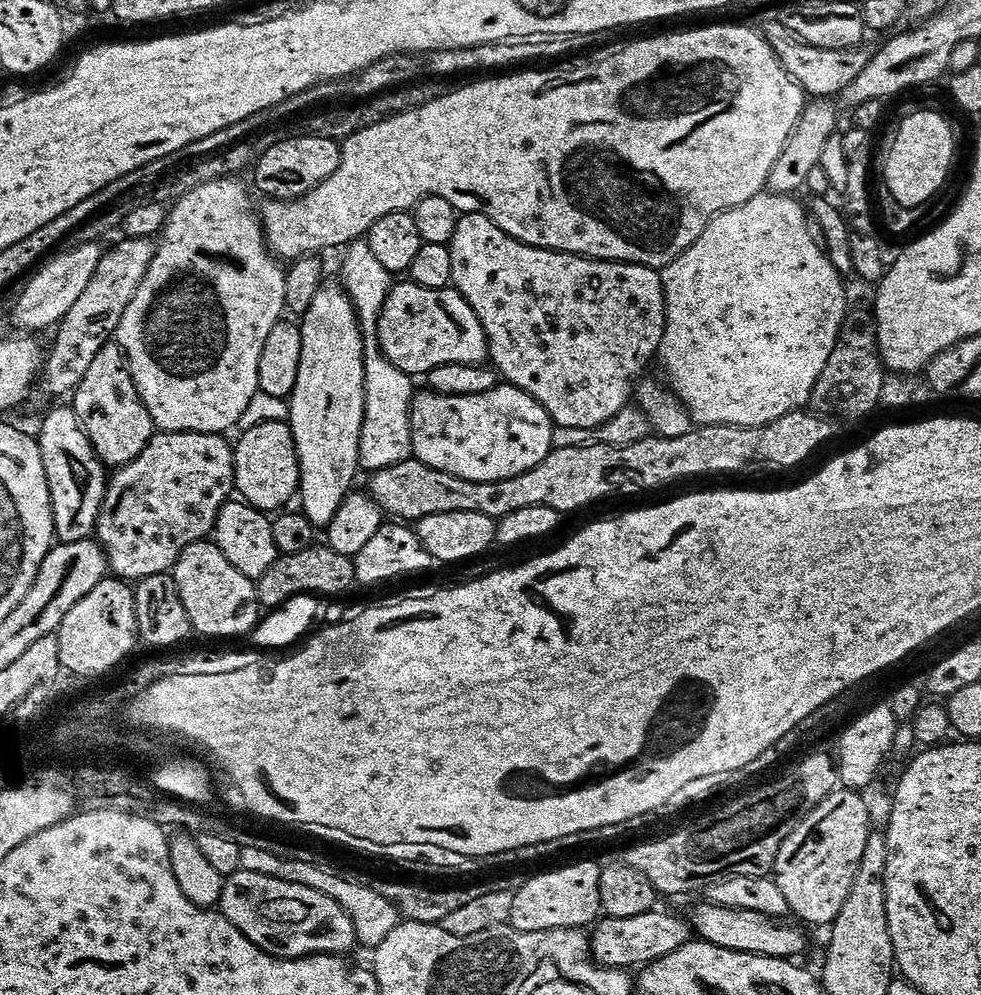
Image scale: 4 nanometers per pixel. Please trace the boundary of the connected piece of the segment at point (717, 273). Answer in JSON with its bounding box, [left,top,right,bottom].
[660,190,850,428]

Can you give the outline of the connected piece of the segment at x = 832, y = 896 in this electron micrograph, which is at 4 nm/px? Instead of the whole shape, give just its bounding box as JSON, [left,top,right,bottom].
[774,789,874,926]

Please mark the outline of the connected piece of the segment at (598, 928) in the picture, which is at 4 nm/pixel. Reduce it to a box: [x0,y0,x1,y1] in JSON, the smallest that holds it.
[590,910,690,970]

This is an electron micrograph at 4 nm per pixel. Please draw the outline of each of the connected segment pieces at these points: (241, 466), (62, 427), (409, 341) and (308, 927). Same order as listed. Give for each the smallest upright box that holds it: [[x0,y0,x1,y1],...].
[[234,420,300,514],[38,407,109,544],[374,282,489,378],[218,872,357,960]]

